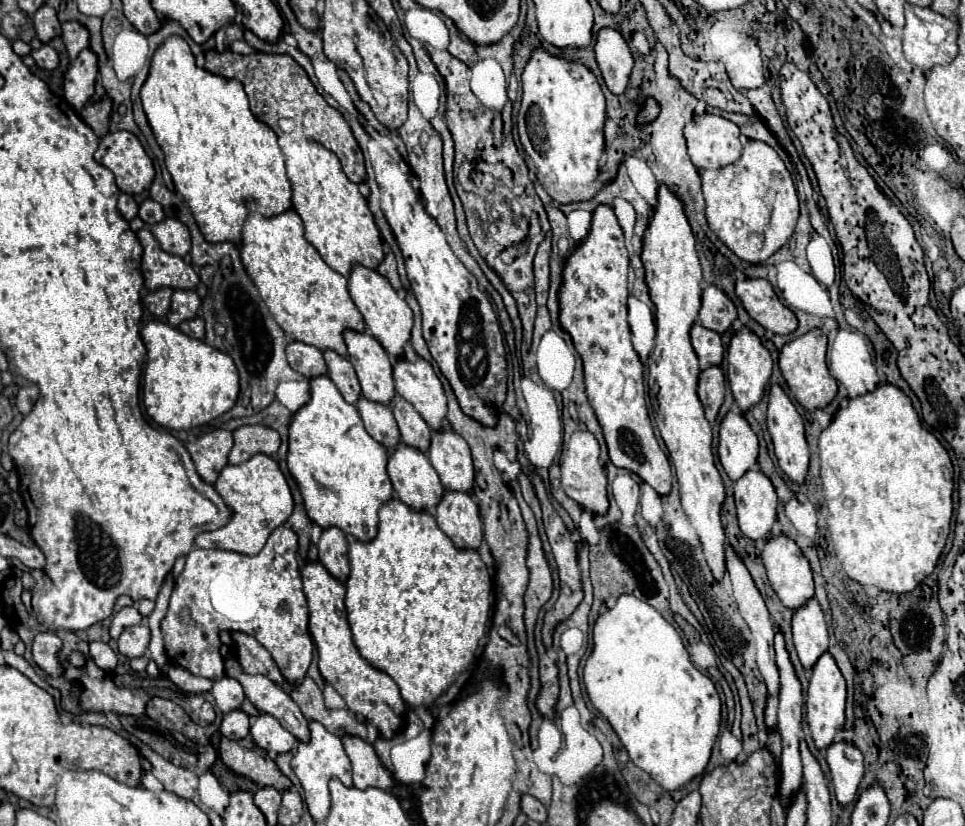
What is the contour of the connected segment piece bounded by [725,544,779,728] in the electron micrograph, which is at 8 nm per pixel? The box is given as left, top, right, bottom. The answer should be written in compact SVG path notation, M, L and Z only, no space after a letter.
M727 544L725 548L725 560L727 560L727 572L731 576L731 584L733 584L733 598L737 604L739 614L743 616L743 620L747 622L747 626L753 632L755 644L757 644L757 666L767 682L767 690L769 690L769 700L767 700L767 712L765 712L765 722L769 728L773 728L777 724L777 692L779 692L779 674L777 674L777 666L775 666L775 652L773 652L773 622L769 616L769 610L749 574L749 570L745 568L745 564L741 562L741 558L737 556L737 552L733 550L731 544Z

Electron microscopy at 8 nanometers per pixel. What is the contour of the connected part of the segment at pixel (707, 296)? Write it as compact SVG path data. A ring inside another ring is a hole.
M709 284L703 290L703 302L701 302L701 310L699 310L699 322L713 330L713 332L725 332L731 322L737 318L737 310L735 304L727 298L727 294L719 288Z

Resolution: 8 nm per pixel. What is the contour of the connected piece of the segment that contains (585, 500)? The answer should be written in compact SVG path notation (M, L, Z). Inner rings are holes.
M575 432L567 444L567 452L561 460L561 486L569 498L573 498L581 508L587 508L593 514L607 514L607 476L599 462L599 444L591 432Z

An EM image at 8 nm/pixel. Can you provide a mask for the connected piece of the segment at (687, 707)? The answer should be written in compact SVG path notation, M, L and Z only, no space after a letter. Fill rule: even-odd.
M623 594L615 608L601 614L593 628L593 652L585 664L583 680L589 700L609 720L629 758L661 788L669 792L679 790L705 772L719 734L721 700L709 676L691 664L679 632L655 608L635 596Z

